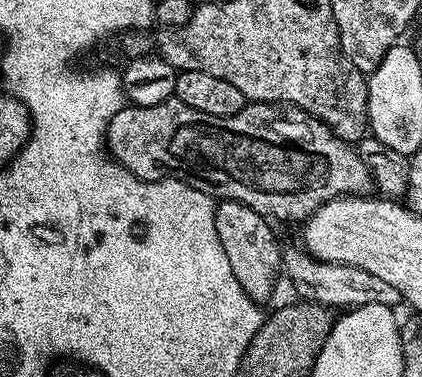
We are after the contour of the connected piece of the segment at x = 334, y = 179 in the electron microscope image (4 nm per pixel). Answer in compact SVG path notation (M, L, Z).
M174 95L169 101L154 103L154 107L129 104L120 109L108 124L106 149L113 161L138 175L138 179L163 181L165 177L175 175L195 189L210 191L213 198L246 203L246 207L276 223L303 223L327 201L333 201L335 197L364 195L373 188L366 163L349 142L336 136L317 117L291 117L288 113L291 112L279 104L254 101L245 104L238 115L205 115L203 111L194 111L194 107L186 107L186 103Z

